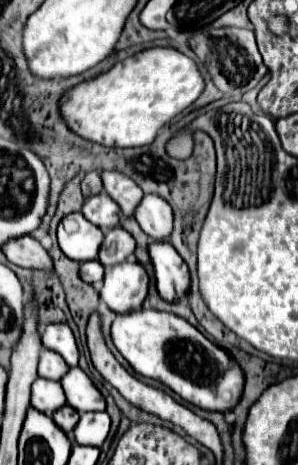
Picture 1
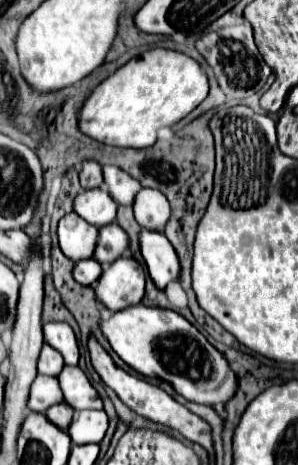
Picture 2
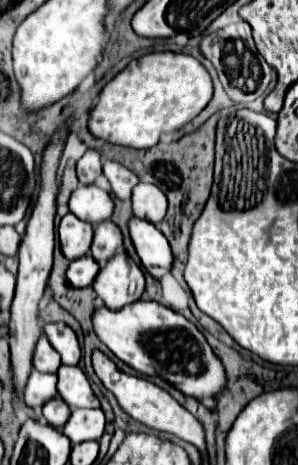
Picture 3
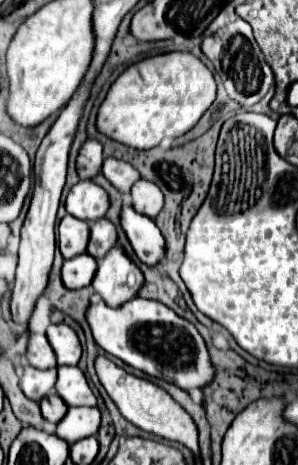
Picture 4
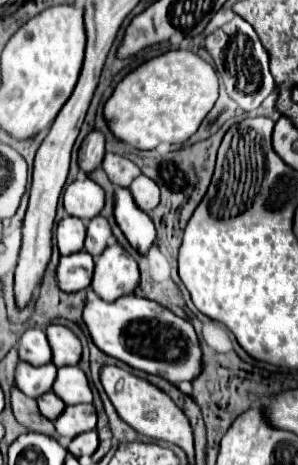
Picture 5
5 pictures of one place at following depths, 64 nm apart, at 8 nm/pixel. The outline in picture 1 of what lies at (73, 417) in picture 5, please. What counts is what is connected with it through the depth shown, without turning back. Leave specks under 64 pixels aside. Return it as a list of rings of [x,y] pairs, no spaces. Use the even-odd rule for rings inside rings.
[[[84,412],[74,426],[74,440],[78,444],[102,446],[110,430],[110,416],[106,412]]]

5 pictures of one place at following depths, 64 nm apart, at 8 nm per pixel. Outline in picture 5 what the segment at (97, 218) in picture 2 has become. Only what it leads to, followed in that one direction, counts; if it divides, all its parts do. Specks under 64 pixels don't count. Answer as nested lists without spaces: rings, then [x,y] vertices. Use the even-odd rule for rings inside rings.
[[[80,176],[66,186],[64,208],[70,216],[88,222],[92,216],[100,214],[102,206],[104,206],[104,190],[88,176]]]

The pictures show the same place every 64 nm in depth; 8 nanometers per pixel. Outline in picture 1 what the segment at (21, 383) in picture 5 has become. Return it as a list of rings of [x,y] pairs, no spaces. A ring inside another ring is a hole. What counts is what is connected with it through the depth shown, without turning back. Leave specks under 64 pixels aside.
[[[36,378],[32,384],[32,408],[52,414],[56,408],[66,404],[66,396],[60,388],[60,382],[48,378]]]

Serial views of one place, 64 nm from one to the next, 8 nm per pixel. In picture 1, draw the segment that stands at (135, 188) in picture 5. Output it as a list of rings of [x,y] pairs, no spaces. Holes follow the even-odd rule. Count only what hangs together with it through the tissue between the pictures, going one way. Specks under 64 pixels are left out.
[[[144,194],[134,212],[140,228],[154,240],[168,240],[172,232],[172,208],[158,194]]]

